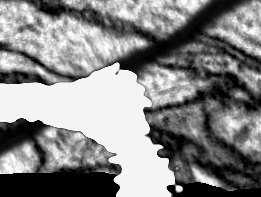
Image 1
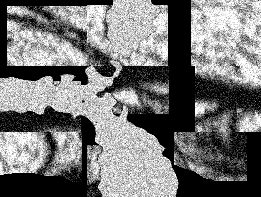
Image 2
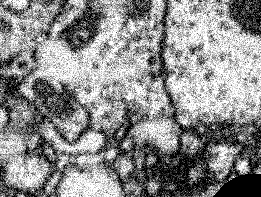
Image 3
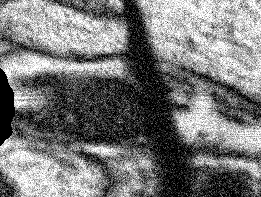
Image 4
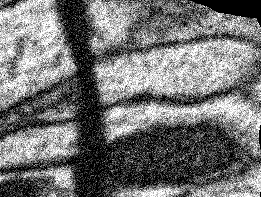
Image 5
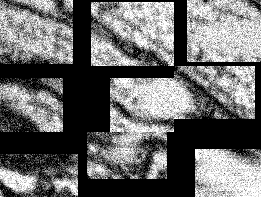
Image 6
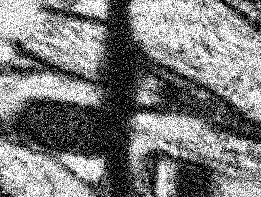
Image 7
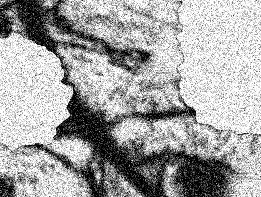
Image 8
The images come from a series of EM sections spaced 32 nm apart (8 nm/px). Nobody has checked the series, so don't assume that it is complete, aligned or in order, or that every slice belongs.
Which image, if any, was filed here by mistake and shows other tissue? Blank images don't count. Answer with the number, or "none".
3

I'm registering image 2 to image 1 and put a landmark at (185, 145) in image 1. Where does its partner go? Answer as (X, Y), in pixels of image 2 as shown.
(182, 137)

